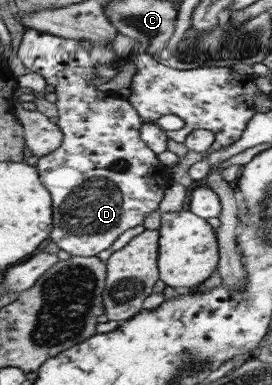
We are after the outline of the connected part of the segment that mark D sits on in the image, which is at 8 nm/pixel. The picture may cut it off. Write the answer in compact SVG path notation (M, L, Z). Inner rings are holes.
M25 29L16 55L25 69L39 73L47 85L55 87L57 97L57 122L63 137L59 147L52 153L38 158L35 171L39 182L50 194L52 229L47 242L54 242L59 249L71 256L93 257L110 247L115 239L131 227L143 224L149 213L153 213L167 190L170 173L155 173L159 161L143 141L139 139L142 121L126 99L119 99L114 92L95 90L91 79L95 76L95 65L111 65L120 61L113 52L111 42L72 40L54 34L41 33L37 29Z

